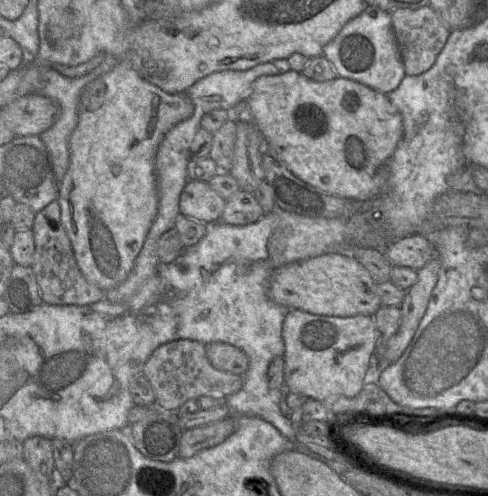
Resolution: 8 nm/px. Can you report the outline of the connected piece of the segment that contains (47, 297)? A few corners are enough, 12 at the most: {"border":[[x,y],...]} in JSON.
{"border":[[57,200],[35,214],[42,303],[87,306],[107,291],[77,265]]}

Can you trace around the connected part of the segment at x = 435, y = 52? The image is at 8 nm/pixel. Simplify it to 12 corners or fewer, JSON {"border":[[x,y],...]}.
{"border":[[430,5],[390,12],[406,75],[429,70],[450,30]]}

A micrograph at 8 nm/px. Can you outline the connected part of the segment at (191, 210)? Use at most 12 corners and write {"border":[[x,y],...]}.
{"border":[[188,180],[181,214],[220,221],[226,199],[200,180]]}

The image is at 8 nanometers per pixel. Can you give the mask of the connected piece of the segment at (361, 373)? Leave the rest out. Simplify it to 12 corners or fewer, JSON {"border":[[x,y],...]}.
{"border":[[288,309],[285,387],[326,405],[373,374],[373,316]]}

